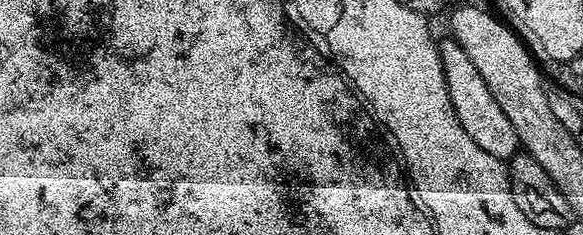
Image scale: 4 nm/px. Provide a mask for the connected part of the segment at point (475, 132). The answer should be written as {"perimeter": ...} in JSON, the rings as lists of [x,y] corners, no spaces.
{"perimeter":[[[441,39],[438,47],[446,78],[446,90],[450,96],[450,106],[454,108],[458,122],[462,122],[462,130],[466,130],[466,134],[470,134],[470,138],[474,138],[474,142],[478,142],[478,146],[486,150],[486,154],[494,154],[494,158],[505,162],[511,160],[517,155],[520,139],[518,134],[514,134],[514,126],[510,126],[510,118],[502,114],[502,106],[494,102],[494,94],[490,94],[490,86],[482,82],[482,74],[478,74],[478,69],[474,67],[474,62],[470,62],[466,50],[462,50],[462,46],[458,46],[455,40]]]}

